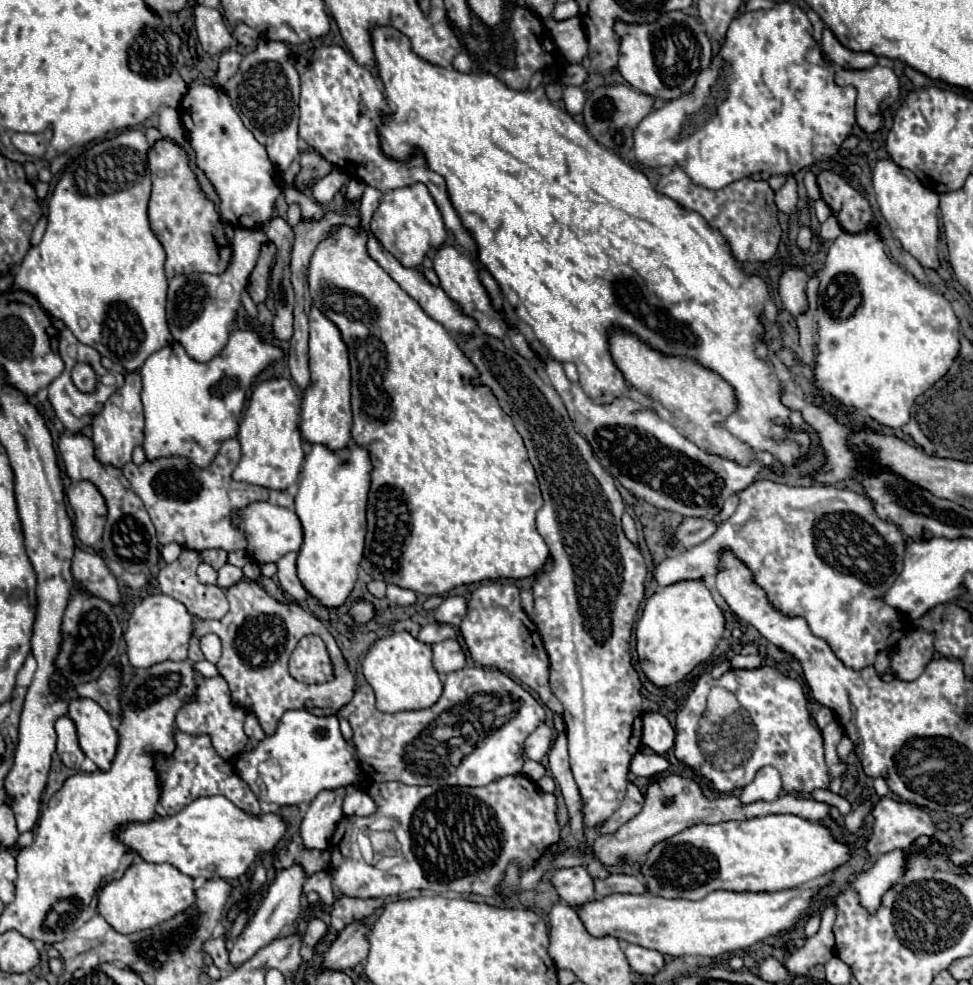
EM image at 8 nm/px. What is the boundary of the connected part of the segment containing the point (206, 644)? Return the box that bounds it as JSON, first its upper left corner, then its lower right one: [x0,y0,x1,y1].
[201,634,221,664]

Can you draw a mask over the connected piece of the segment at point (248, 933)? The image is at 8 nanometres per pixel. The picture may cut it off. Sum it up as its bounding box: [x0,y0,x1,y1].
[229,864,307,964]

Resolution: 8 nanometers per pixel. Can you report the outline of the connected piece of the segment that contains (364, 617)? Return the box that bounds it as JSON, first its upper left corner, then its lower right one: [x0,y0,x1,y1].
[349,600,373,624]

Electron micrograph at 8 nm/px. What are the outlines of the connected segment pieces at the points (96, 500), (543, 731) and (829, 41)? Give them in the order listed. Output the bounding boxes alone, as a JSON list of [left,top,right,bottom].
[[67,480,107,546],[523,724,553,762],[821,28,877,70]]

